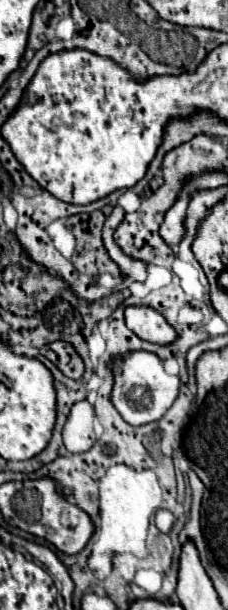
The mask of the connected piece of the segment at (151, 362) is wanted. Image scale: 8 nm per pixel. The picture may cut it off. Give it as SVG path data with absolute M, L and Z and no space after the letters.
M131 351L129 355L115 357L111 361L111 371L113 371L111 403L129 425L145 425L161 419L179 393L179 377L169 375L163 367L163 361L155 353Z

